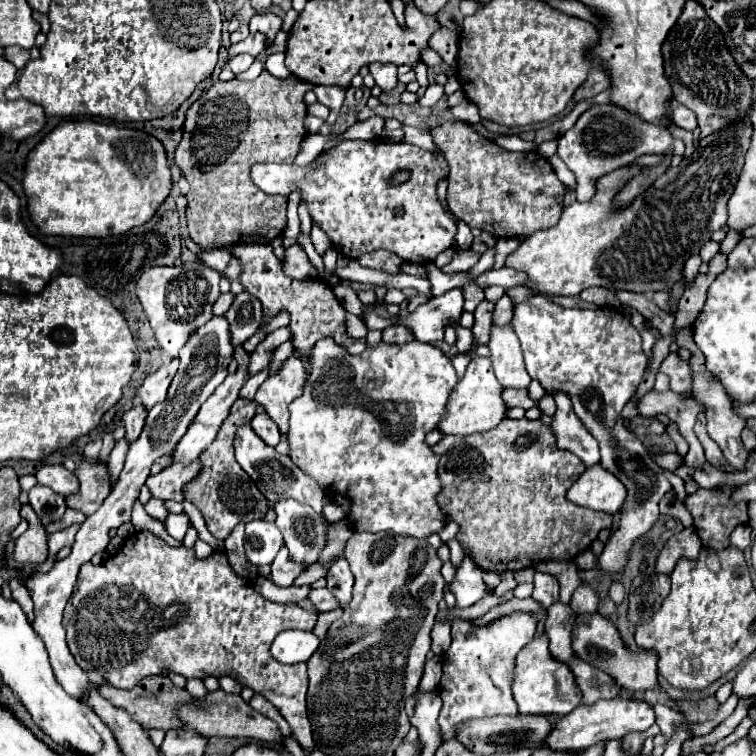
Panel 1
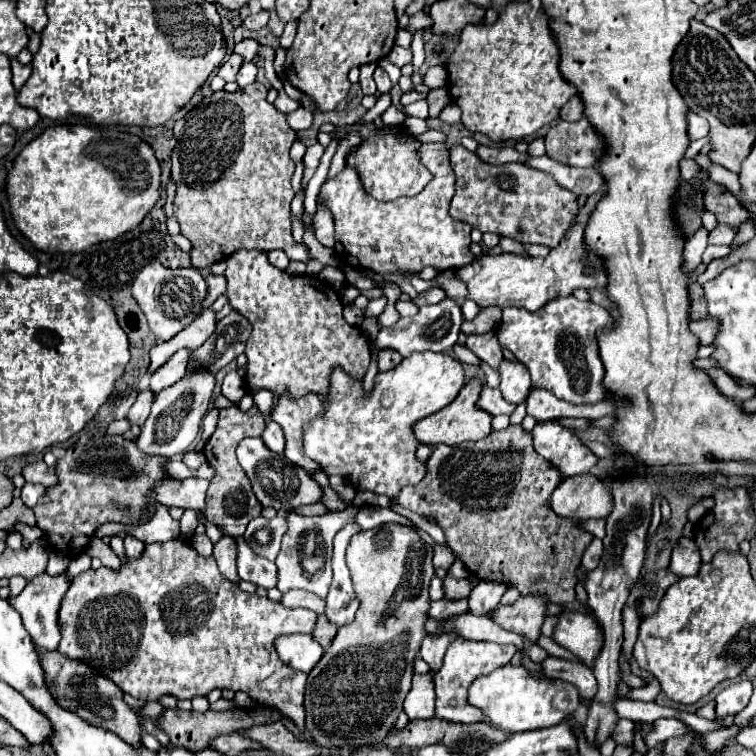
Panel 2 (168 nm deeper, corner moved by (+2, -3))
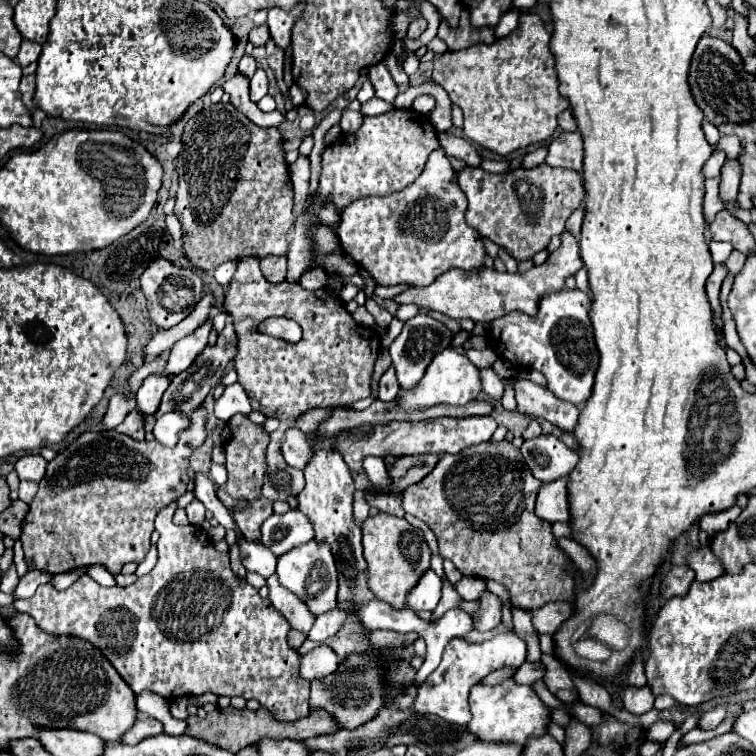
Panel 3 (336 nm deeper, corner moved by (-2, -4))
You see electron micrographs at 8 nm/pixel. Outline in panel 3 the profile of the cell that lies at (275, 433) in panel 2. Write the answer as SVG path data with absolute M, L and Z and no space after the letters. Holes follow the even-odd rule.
M288 428L286 438L282 442L284 460L300 470L304 470L304 464L308 464L308 456L312 456L312 452L308 452L308 440L304 440L304 436L306 434L298 428Z

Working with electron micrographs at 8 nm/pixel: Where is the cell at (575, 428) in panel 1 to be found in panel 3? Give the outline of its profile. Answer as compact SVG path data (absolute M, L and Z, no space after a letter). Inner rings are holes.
M546 434L524 440L520 454L524 458L524 464L540 482L554 482L558 478L564 478L578 464L578 454L574 450L566 448L560 438Z

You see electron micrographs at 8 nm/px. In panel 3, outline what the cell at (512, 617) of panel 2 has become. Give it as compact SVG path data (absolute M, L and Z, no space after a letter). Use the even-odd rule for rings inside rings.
M485 590L478 596L478 610L472 614L476 630L480 632L494 630L502 621L502 614L498 612L498 600L496 598L490 600L490 594L492 592Z

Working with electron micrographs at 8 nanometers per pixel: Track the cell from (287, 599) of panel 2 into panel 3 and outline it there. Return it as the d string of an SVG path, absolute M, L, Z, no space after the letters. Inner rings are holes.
M272 576L268 578L266 586L270 588L272 606L282 616L286 616L290 628L294 628L302 634L308 634L308 630L314 624L314 614L308 610L308 606L300 598L296 598L292 592L286 592L286 588L282 584L278 584L278 580L272 578Z

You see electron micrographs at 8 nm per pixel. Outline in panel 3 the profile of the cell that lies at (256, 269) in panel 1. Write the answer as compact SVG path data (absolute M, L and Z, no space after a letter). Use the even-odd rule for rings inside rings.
M244 258L238 262L238 270L234 280L228 286L224 308L234 318L234 328L238 336L238 354L234 358L238 382L250 396L252 408L262 412L268 418L298 418L308 410L314 408L328 408L328 406L346 406L356 400L370 396L370 376L374 368L374 360L380 350L380 336L372 328L358 326L352 314L346 310L344 304L330 298L324 288L310 292L304 290L300 284L270 284L258 266L258 258ZM272 316L284 316L296 320L302 326L302 340L298 344L290 344L286 340L278 340L272 336L264 336L258 332L258 324Z

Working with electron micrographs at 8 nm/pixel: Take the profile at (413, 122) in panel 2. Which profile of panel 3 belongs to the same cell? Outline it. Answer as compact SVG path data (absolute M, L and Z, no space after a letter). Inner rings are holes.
M438 132L438 140L440 140L440 146L444 148L448 158L460 158L468 166L480 166L482 158L478 156L478 152L464 138L456 138L448 132Z

